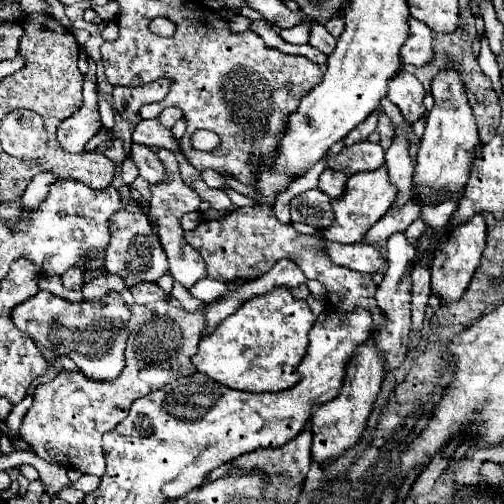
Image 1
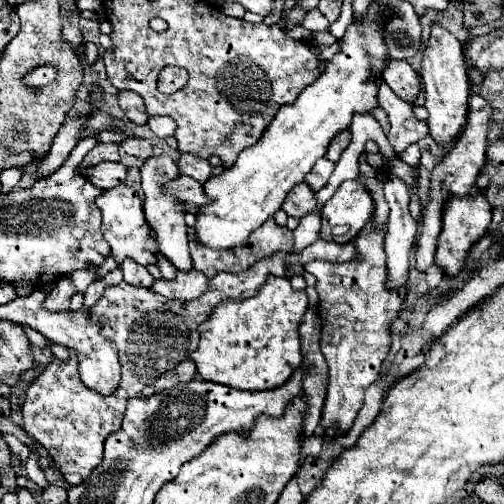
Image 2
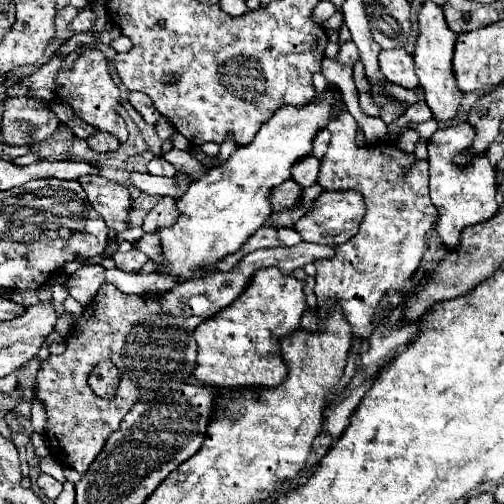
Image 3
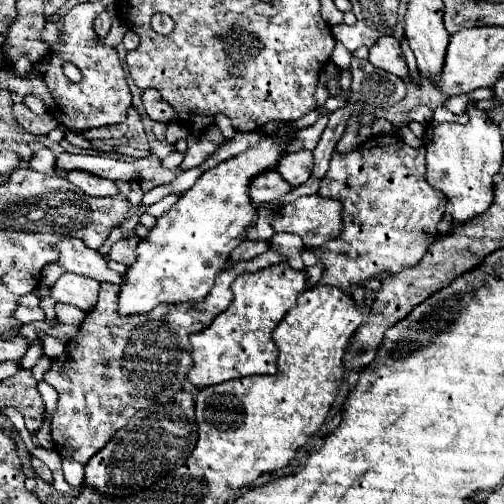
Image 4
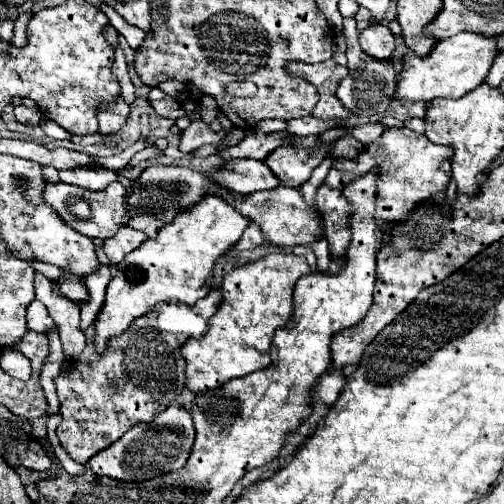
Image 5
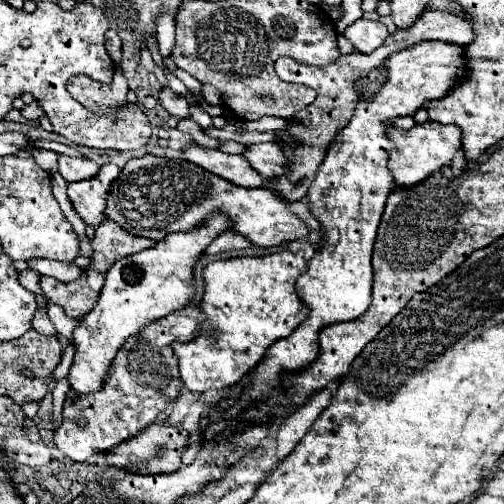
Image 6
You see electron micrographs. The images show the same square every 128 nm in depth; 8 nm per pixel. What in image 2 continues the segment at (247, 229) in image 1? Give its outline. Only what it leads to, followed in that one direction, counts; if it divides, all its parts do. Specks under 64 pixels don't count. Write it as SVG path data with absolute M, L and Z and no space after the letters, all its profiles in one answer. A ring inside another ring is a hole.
M272 218L264 222L264 228L256 228L256 232L252 236L248 236L248 240L240 246L240 248L230 248L228 252L216 252L212 248L204 248L204 244L196 244L196 240L192 240L192 230L188 228L188 242L190 242L190 254L194 260L194 268L204 272L208 278L216 276L218 272L240 272L240 270L248 270L256 260L266 258L268 254L272 256L274 252L282 252L284 246L288 246L288 239L293 239L292 231L288 230L286 226L278 226ZM368 222L354 240L360 260L344 264L312 262L304 266L306 272L318 278L318 312L322 318L320 348L330 368L328 394L322 408L324 434L326 430L346 434L352 428L352 422L364 404L364 390L380 376L382 362L390 350L390 326L398 318L406 298L404 288L386 288L384 236L384 230L372 230L372 222Z

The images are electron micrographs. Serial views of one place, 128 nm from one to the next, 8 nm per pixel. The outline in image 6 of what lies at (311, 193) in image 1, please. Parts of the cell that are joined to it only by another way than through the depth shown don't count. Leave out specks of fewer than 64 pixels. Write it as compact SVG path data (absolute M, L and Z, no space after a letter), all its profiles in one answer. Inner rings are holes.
M192 144L186 148L186 160L242 188L260 188L268 184L268 180L260 176L244 156L232 156L222 150L208 150Z

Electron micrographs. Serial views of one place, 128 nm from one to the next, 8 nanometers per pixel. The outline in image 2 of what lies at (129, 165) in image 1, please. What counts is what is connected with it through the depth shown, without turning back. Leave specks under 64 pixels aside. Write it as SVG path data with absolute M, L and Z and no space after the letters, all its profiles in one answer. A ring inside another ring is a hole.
M104 162L104 164L98 164L98 166L90 168L86 176L98 188L114 188L116 184L126 182L126 172L128 172L128 168L122 166L122 164Z

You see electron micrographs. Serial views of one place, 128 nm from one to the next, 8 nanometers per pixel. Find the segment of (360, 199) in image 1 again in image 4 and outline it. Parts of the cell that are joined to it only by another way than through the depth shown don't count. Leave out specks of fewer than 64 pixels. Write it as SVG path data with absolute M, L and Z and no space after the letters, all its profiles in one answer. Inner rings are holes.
M318 194L302 196L286 204L272 226L276 232L298 234L308 248L318 248L342 232L340 200L320 198Z

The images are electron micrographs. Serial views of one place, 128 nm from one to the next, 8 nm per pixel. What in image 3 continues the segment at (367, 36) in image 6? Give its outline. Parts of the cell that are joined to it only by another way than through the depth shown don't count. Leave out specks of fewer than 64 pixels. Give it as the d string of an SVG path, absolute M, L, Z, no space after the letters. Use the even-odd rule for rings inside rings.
M404 48L382 50L378 58L380 58L380 68L388 82L410 90L418 88L418 76L414 74L414 60L410 54L406 54Z

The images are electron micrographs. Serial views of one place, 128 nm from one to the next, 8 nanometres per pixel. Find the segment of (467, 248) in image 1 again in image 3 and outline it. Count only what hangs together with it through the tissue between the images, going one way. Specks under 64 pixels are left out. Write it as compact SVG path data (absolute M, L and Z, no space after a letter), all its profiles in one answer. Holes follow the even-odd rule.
M454 126L436 130L432 138L428 140L428 152L430 152L430 198L432 204L438 210L438 222L436 232L440 238L440 244L446 250L456 250L460 244L460 234L466 226L486 222L496 214L496 172L488 158L472 158L472 164L466 168L458 168L452 162L452 156L458 152L466 152L468 146L474 140L474 130L470 126Z

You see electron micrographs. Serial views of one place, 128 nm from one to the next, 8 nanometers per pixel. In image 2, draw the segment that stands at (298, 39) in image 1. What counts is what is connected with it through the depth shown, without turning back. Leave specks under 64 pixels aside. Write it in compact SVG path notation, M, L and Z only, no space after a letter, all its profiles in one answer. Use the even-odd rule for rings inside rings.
M314 8L314 10L310 10L306 16L304 16L304 20L300 22L300 26L304 26L306 30L310 30L310 32L324 32L324 30L328 30L328 20L320 14L320 10L318 8Z

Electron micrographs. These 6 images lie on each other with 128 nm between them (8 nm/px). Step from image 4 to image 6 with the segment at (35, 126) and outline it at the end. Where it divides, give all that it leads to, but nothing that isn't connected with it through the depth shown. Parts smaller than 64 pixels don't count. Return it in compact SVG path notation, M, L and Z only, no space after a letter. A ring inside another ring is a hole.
M36 102L26 104L26 106L20 110L20 114L22 114L26 120L38 120L40 116L45 115L43 109L40 108L40 104L36 104Z

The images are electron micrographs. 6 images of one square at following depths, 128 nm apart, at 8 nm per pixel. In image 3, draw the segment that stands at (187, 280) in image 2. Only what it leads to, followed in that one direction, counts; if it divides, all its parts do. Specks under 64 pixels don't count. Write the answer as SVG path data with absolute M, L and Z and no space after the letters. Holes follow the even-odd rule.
M118 268L106 270L106 282L120 288L124 294L144 294L144 292L168 292L172 290L178 280L172 280L164 274L126 274Z

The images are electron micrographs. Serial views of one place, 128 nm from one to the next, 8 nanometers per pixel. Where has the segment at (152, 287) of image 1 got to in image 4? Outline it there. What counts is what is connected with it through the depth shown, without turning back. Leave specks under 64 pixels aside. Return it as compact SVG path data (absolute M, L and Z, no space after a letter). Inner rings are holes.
M134 236L134 238L122 238L122 240L118 240L118 242L112 246L108 258L130 266L130 264L136 260L136 246L138 246L138 242L140 242L140 240L138 240L136 236Z

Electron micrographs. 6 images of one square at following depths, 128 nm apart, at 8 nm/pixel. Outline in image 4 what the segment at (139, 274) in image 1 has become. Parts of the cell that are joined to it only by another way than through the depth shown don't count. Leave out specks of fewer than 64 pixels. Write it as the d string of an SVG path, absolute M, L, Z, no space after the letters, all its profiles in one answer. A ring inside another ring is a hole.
M72 170L66 174L66 180L72 182L74 186L78 186L84 194L88 196L98 196L98 198L104 198L104 196L114 196L118 194L118 188L114 181L100 178L90 174L88 172L80 172L80 170Z

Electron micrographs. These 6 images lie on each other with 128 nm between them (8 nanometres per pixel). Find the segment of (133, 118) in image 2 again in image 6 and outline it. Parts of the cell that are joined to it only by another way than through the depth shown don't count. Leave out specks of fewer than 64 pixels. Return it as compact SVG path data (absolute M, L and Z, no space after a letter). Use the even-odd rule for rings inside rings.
M162 88L158 100L160 100L162 108L164 108L166 112L170 112L172 116L178 116L178 118L190 116L190 106L188 106L188 102L186 102L182 96L174 94L170 88Z

